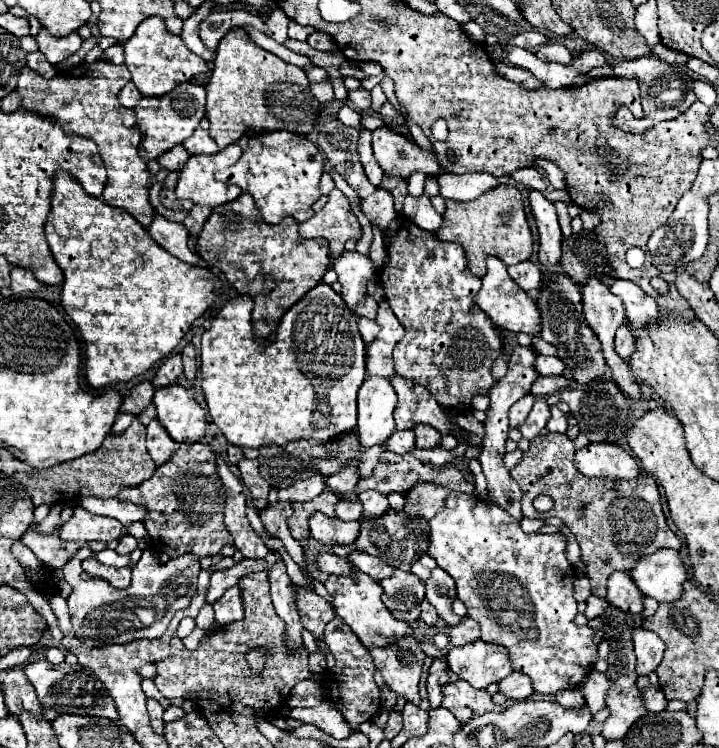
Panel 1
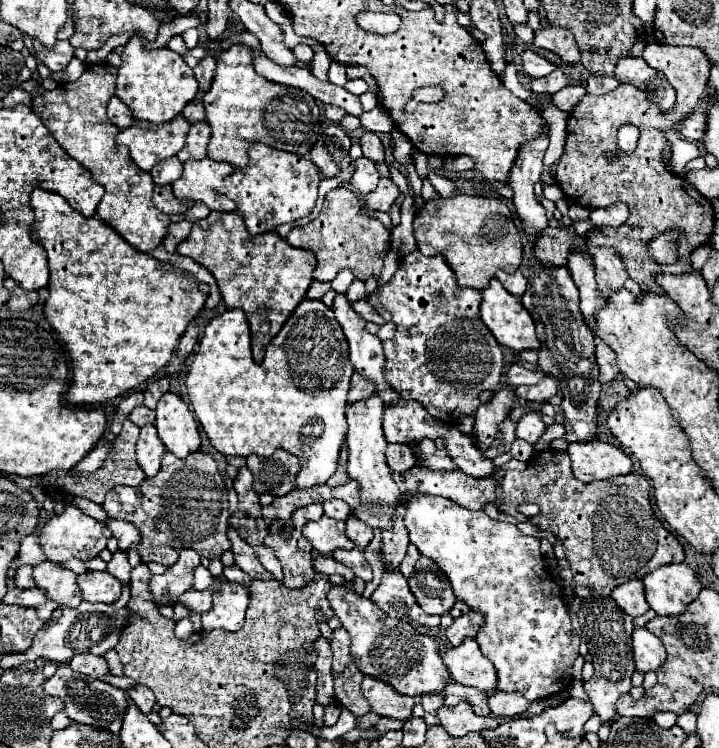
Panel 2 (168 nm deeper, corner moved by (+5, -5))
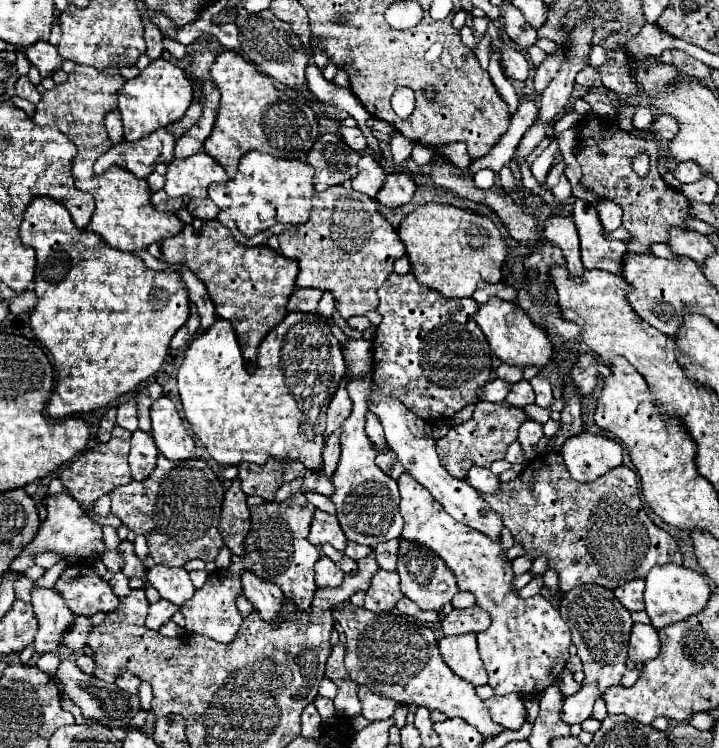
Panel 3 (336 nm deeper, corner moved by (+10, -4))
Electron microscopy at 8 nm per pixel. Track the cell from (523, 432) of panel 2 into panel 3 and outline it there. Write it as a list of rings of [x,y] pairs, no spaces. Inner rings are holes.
[[[526,420],[520,430],[518,430],[518,442],[522,444],[522,450],[526,454],[526,458],[534,458],[536,452],[534,452],[534,446],[538,444],[538,440],[544,436],[542,432],[542,424],[534,422],[534,420]]]

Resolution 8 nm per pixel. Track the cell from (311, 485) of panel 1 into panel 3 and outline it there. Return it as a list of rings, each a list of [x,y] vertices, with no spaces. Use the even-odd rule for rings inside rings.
[[[290,312],[260,344],[258,368],[254,374],[244,368],[244,358],[230,320],[218,318],[188,346],[178,370],[178,392],[192,432],[202,440],[216,462],[224,466],[240,464],[244,460],[264,464],[268,456],[276,456],[278,460],[302,462],[308,470],[320,470],[324,450],[324,436],[320,434],[324,434],[326,428],[326,408],[338,390],[344,372],[346,366],[340,342],[330,332],[328,322],[318,314]]]

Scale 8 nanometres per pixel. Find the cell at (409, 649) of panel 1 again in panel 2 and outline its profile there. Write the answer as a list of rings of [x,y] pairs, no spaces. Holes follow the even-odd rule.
[[[365,677],[363,679],[363,695],[369,701],[373,713],[379,717],[391,717],[391,719],[407,719],[413,709],[413,699],[411,697],[401,697],[387,687],[387,683],[379,683],[379,679]]]

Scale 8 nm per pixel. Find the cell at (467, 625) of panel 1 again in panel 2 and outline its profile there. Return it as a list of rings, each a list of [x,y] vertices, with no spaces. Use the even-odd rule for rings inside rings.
[[[469,611],[467,615],[461,615],[457,617],[449,627],[447,627],[447,637],[451,641],[451,645],[459,645],[465,637],[475,637],[479,627],[483,625],[483,615],[481,613],[475,613],[475,611]]]

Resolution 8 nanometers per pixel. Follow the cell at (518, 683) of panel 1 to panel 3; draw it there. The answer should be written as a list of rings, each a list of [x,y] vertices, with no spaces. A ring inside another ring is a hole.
[[[506,694],[506,696],[492,696],[486,700],[486,708],[490,710],[490,716],[496,724],[518,730],[522,722],[526,720],[524,702],[518,694]]]

